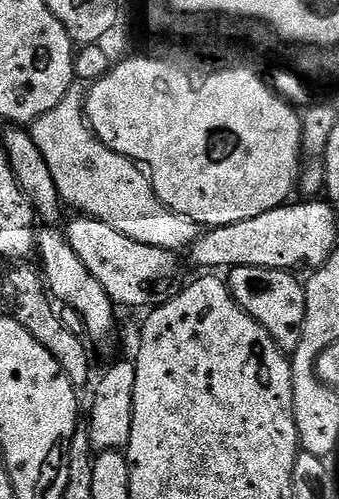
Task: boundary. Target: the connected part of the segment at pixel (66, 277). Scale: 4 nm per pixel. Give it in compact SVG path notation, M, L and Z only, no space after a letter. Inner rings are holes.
M57 227L40 228L35 235L35 247L44 282L52 298L56 302L63 301L59 303L80 313L87 328L86 336L99 345L105 344L115 333L117 306L109 299L109 295L105 295L105 287L101 287L101 283L93 279L91 272L85 268L85 263L81 263L77 251L69 247L66 232Z

